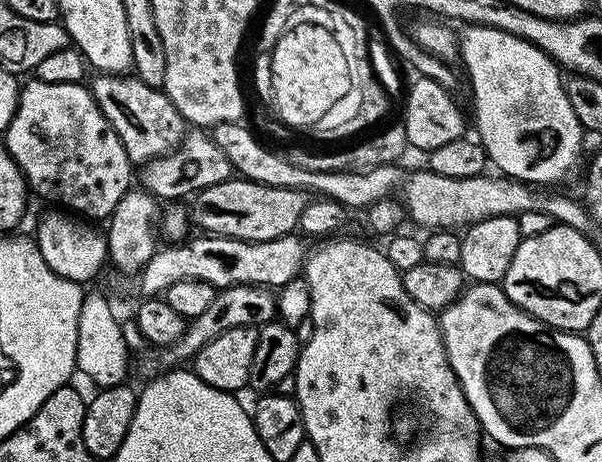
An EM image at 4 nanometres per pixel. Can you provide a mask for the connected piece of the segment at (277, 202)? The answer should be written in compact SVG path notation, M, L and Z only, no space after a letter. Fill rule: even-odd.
M231 177L226 183L216 183L196 192L193 201L191 219L196 226L198 223L202 227L202 232L258 243L294 234L298 230L297 222L305 208L307 195L304 191L275 189L252 183L249 179Z

